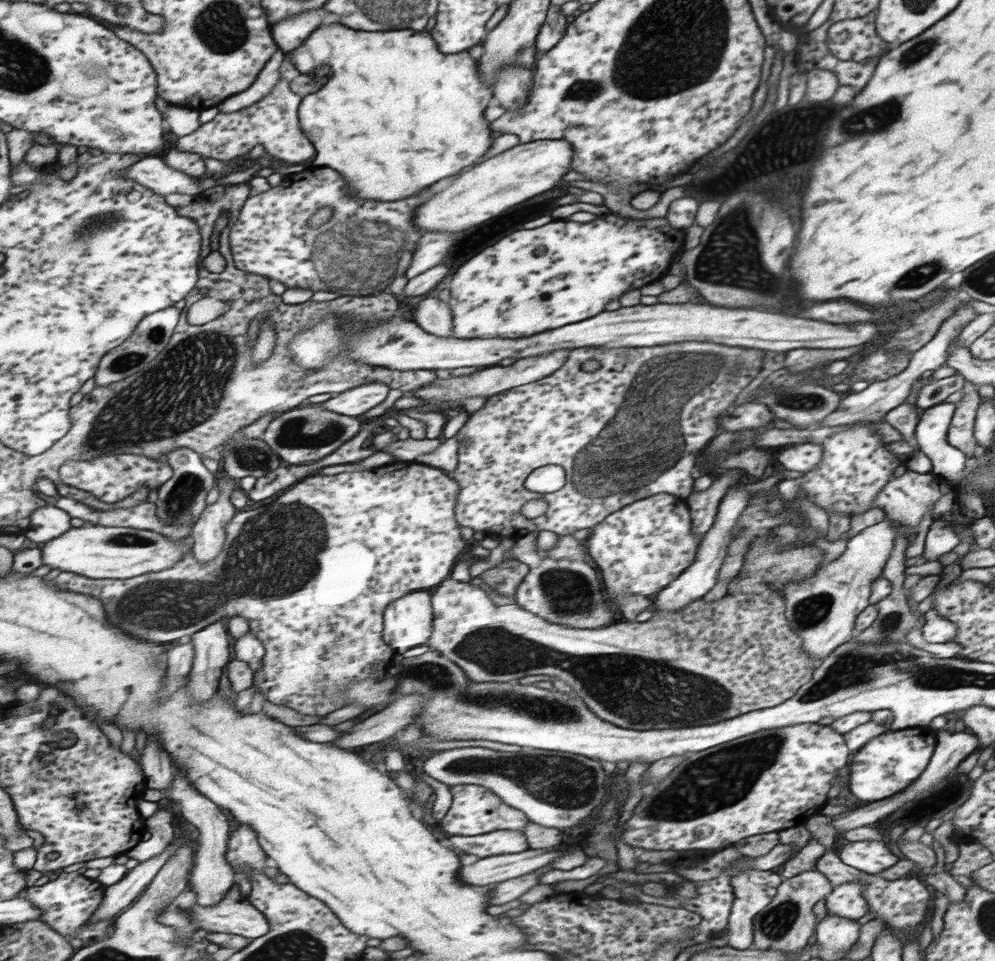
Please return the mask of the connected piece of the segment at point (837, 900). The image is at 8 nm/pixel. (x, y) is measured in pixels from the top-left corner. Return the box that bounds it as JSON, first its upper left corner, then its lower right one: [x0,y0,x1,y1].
[824,882,869,921]

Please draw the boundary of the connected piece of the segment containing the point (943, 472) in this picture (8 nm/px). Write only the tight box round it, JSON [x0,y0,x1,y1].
[914,402,965,484]

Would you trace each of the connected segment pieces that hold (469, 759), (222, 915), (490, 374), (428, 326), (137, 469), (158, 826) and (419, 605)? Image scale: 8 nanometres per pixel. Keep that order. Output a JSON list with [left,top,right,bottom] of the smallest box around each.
[[421,747,609,831],[191,883,271,940],[411,349,569,414],[413,294,451,337],[60,454,173,503],[126,810,175,863],[383,591,433,655]]

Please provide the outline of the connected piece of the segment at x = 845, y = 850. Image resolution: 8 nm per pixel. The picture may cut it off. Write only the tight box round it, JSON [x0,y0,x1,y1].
[839,842,899,875]

